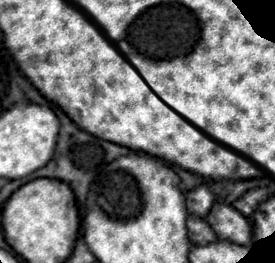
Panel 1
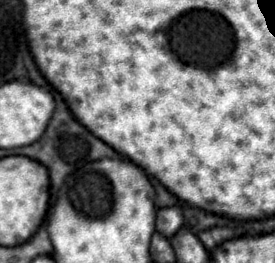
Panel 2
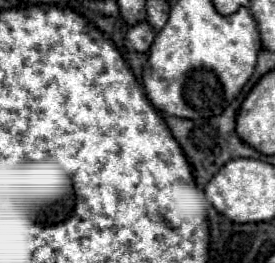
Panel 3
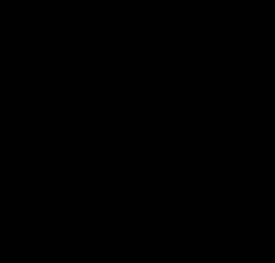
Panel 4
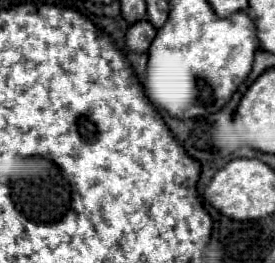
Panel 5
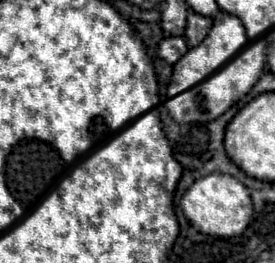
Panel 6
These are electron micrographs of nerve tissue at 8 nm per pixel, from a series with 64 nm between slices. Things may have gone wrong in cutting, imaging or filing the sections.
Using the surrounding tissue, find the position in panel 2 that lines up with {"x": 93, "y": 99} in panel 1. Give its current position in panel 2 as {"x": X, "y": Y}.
{"x": 96, "y": 92}

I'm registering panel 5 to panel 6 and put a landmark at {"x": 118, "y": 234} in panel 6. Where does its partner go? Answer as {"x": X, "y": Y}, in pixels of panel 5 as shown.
{"x": 152, "y": 241}

